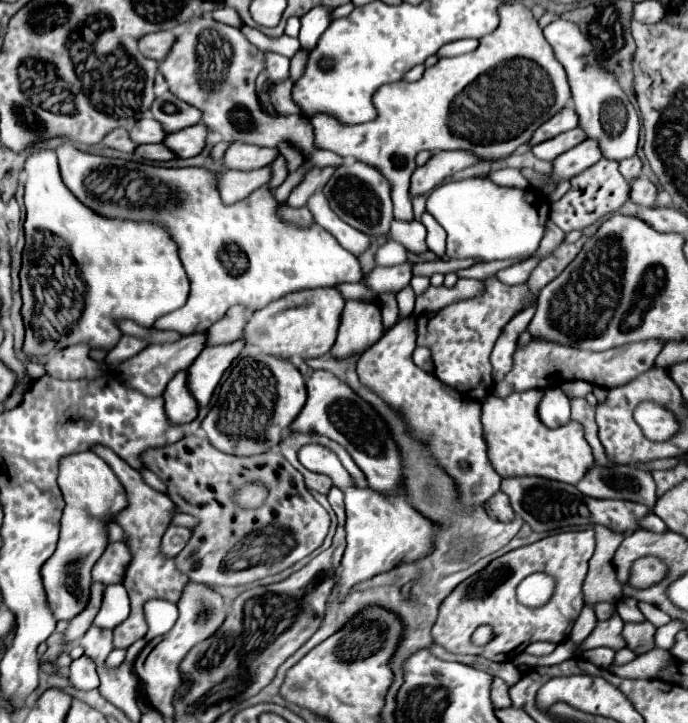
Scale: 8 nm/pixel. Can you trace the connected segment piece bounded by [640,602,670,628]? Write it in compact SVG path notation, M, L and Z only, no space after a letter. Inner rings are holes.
M640 602L640 610L644 612L646 620L650 620L656 628L660 628L662 624L668 624L670 622L670 616L666 612L662 612L658 606L654 604L648 604L648 602Z

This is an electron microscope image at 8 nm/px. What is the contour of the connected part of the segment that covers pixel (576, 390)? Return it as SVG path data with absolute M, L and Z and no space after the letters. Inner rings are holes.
M578 380L578 382L568 382L568 384L564 384L562 390L564 390L568 396L572 396L572 398L584 398L586 394L592 392L592 384Z

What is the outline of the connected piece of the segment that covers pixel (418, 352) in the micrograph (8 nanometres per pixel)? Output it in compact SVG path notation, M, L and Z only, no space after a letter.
M416 348L412 358L414 358L414 364L416 364L416 366L420 366L422 370L426 370L426 372L432 374L432 358L430 358L430 350L426 350L426 348Z

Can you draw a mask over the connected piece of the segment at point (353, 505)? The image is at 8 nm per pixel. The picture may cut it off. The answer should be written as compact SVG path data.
M308 444L298 452L298 458L302 466L306 466L312 472L326 474L332 478L332 482L344 492L346 502L346 552L340 562L340 572L336 574L336 586L334 586L334 598L342 602L356 584L388 572L400 564L416 562L424 556L428 556L434 550L436 536L442 532L442 524L432 522L422 512L412 508L408 502L408 490L402 484L394 494L380 494L378 490L360 488L352 480L352 476L346 472L346 468L340 464L336 454L332 450L326 450L318 444Z

